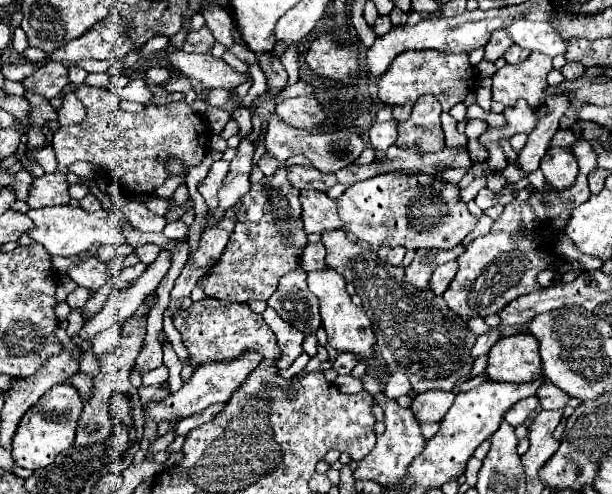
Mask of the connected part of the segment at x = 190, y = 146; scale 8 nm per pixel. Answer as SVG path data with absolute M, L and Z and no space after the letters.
M82 84L76 90L76 96L86 106L86 120L76 126L60 126L54 132L52 148L56 152L58 168L52 174L44 174L42 178L32 180L26 200L30 208L68 204L68 166L80 160L98 166L105 176L116 180L126 197L151 196L158 186L162 186L170 178L170 172L166 168L168 162L158 160L160 150L174 156L186 168L184 174L204 162L208 126L196 112L192 112L192 108L184 100L170 102L166 106L148 106L138 114L128 114L120 108L118 100L108 90Z

